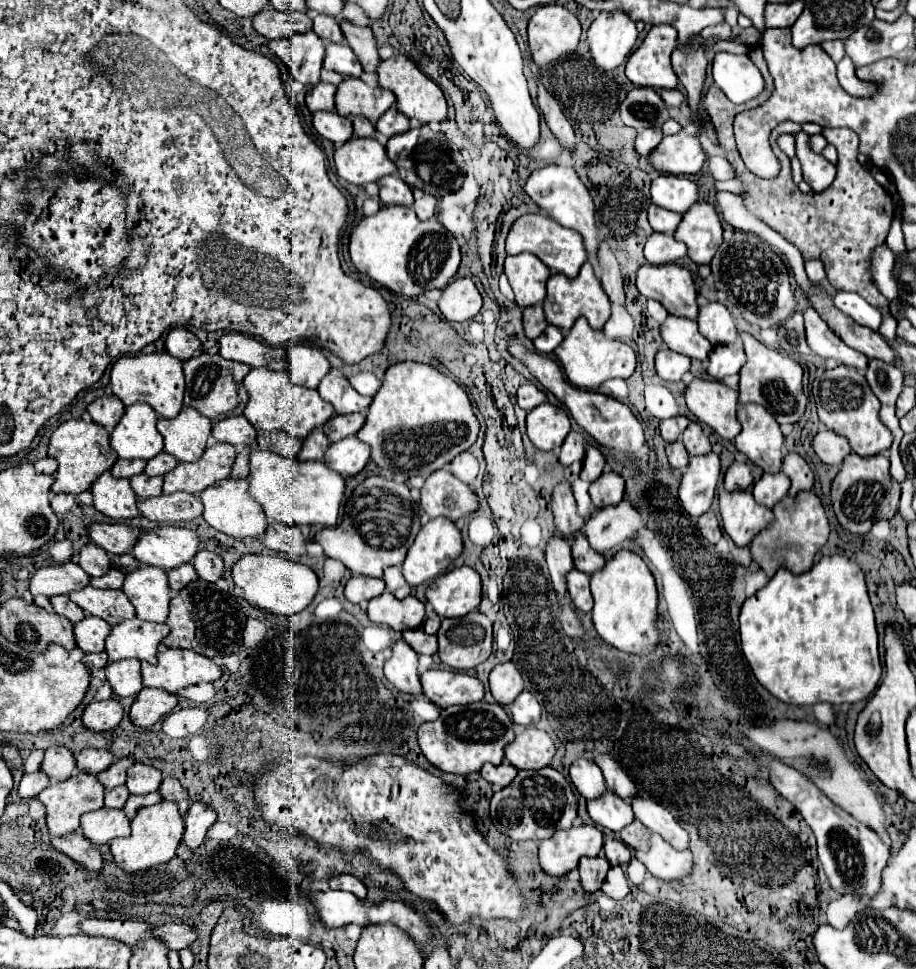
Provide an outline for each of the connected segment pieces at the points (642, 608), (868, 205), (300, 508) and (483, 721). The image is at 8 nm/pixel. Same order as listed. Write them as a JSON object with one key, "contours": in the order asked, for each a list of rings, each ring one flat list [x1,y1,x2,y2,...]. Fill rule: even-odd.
{"contours":[[[628,550,618,552,606,566,590,576,590,588,594,596,594,608,592,608,592,622,596,624,598,636,614,646,620,652,626,654,650,654,658,648,658,592,656,582,644,560]],[[754,48,750,52,752,62,758,66,758,70,764,76,764,92,760,96,756,96,754,100,748,100,740,106,732,104,726,94,716,88,710,86,708,92,702,98,702,108,706,110,706,114,710,116,710,122,716,130,718,136,718,146,726,152,726,160,732,164,732,168,736,170,736,178,742,182,744,186,744,206,756,214,764,224,768,224,772,230,776,230,782,238,786,238,788,242,792,242,804,256,804,260,810,258,820,258,824,262,826,268,826,276,830,280,830,284,836,290,844,290,844,292,856,292,860,294,868,304,872,306,886,306,890,304,880,292,878,288,872,284,870,280,870,252,884,244,886,234,890,230,892,218,894,218,894,206,892,206,892,198,886,194,886,190,872,178,872,174,856,160,858,156,858,136,856,132,852,132,852,128,832,128,832,130,824,130,824,138,836,146,838,153,838,162,836,165,837,174,834,182,820,194,804,194,800,192,800,188,793,181,790,174,790,160,788,156,778,148,777,138,781,134,795,135,802,130,801,125,790,120,780,123,773,129,770,135,770,144,776,158,780,160,782,168,780,174,772,180,762,180,758,176,754,176,752,172,748,172,748,168,744,166,736,144,734,144,734,134,732,134,732,120,738,112,756,108,758,104,762,104,764,100,768,100,768,96,772,94,772,76,768,74,766,62,762,58,762,48]],[[256,450,250,456,250,496,260,502,268,520,282,522,288,526,302,524,320,524,336,526,340,514,340,502,344,496,344,478,338,472,332,472,322,460,290,460,276,456,268,450]],[[484,700,450,706,440,710,440,718,436,722,426,722,418,730,418,744,424,756,442,772,452,774,470,774,478,772,482,764,500,764,504,758,504,748,514,740,512,720,498,704,488,704]]]}

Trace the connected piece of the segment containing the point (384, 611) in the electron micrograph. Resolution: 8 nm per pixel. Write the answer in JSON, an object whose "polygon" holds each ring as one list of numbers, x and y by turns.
{"polygon":[[384,592,368,602,368,618,376,624,384,624,392,630,408,630,408,628,420,628,426,614,424,604,408,596,404,600,396,600,396,596]]}

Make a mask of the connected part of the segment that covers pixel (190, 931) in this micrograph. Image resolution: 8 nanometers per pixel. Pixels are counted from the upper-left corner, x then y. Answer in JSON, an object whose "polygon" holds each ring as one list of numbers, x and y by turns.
{"polygon":[[164,924,162,928,154,928,156,932,156,938,164,940,164,944,168,944,168,950,182,950,182,948,188,948,196,934,194,934,194,928,190,926,184,926,184,924]]}

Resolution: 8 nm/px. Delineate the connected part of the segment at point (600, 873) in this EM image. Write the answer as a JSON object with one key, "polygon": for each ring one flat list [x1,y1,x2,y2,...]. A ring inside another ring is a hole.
{"polygon":[[596,856,596,858,584,858,580,860,580,880,582,880,582,888,586,892,598,892,606,872,610,868,610,862,604,856]]}

